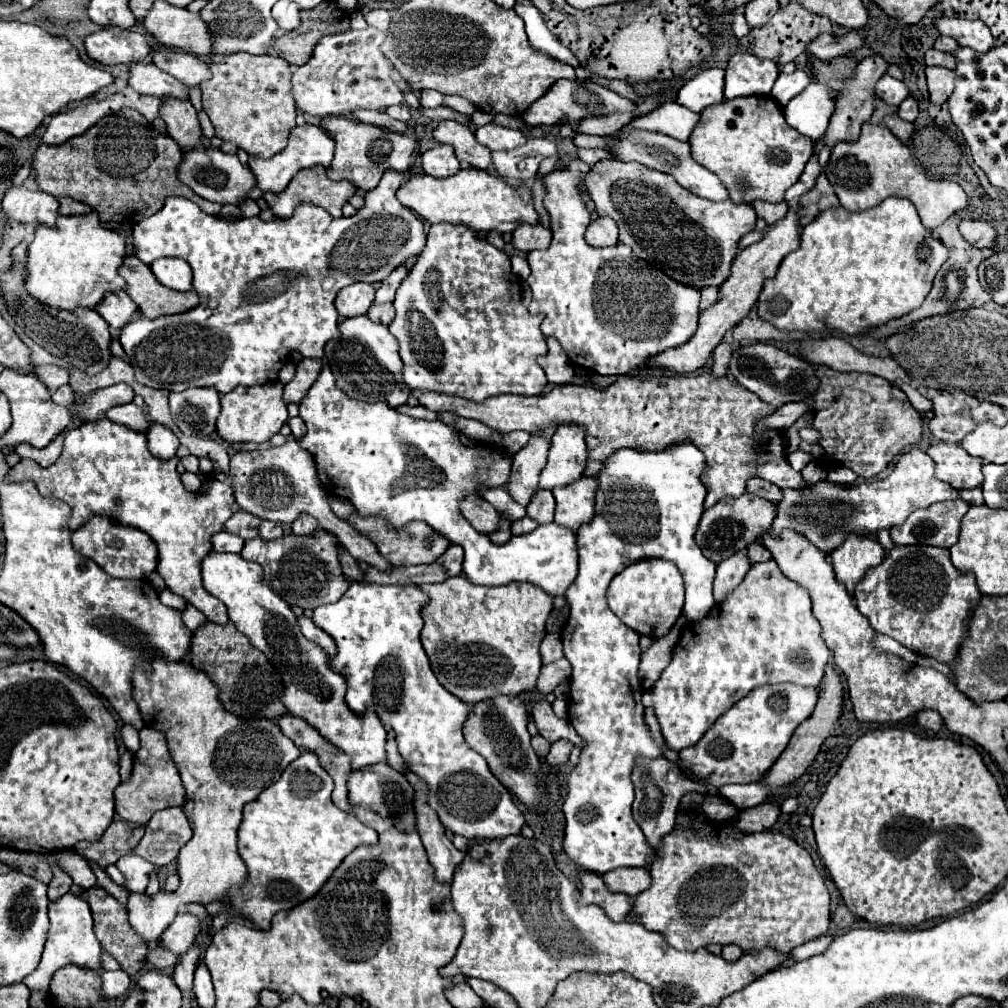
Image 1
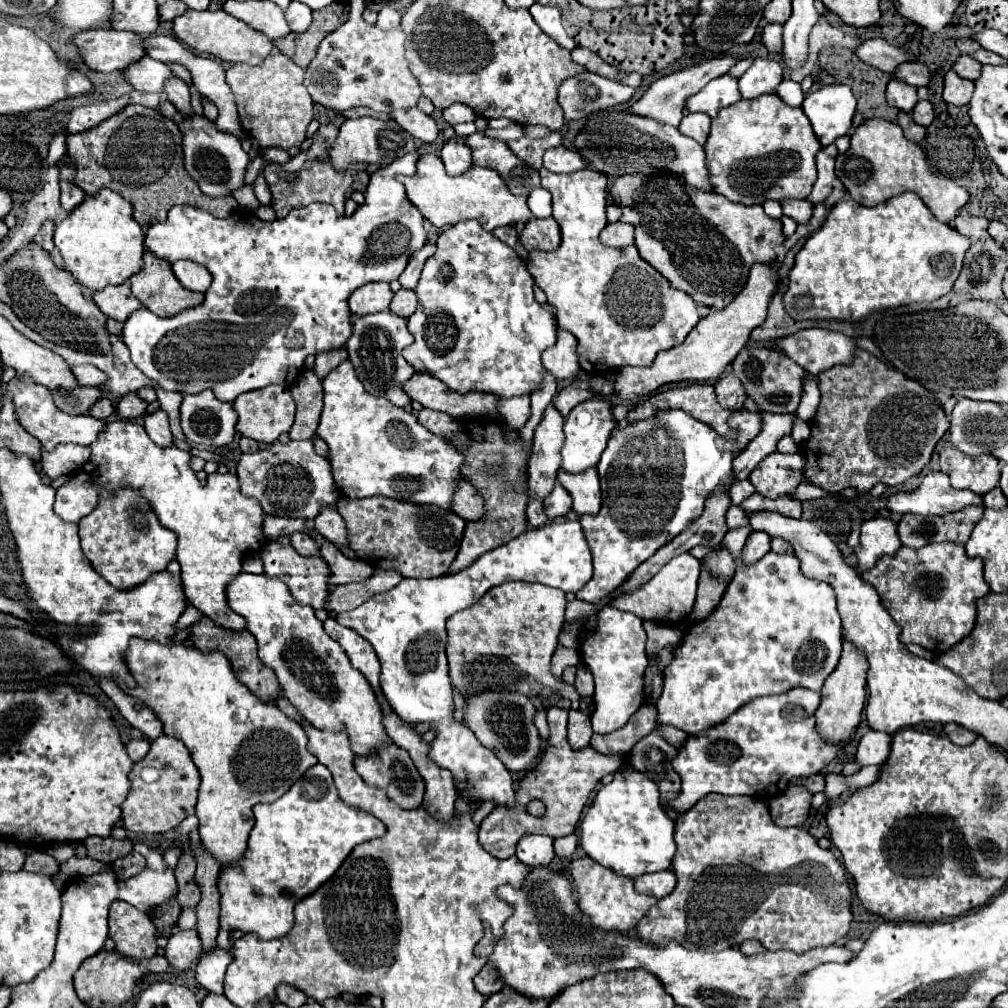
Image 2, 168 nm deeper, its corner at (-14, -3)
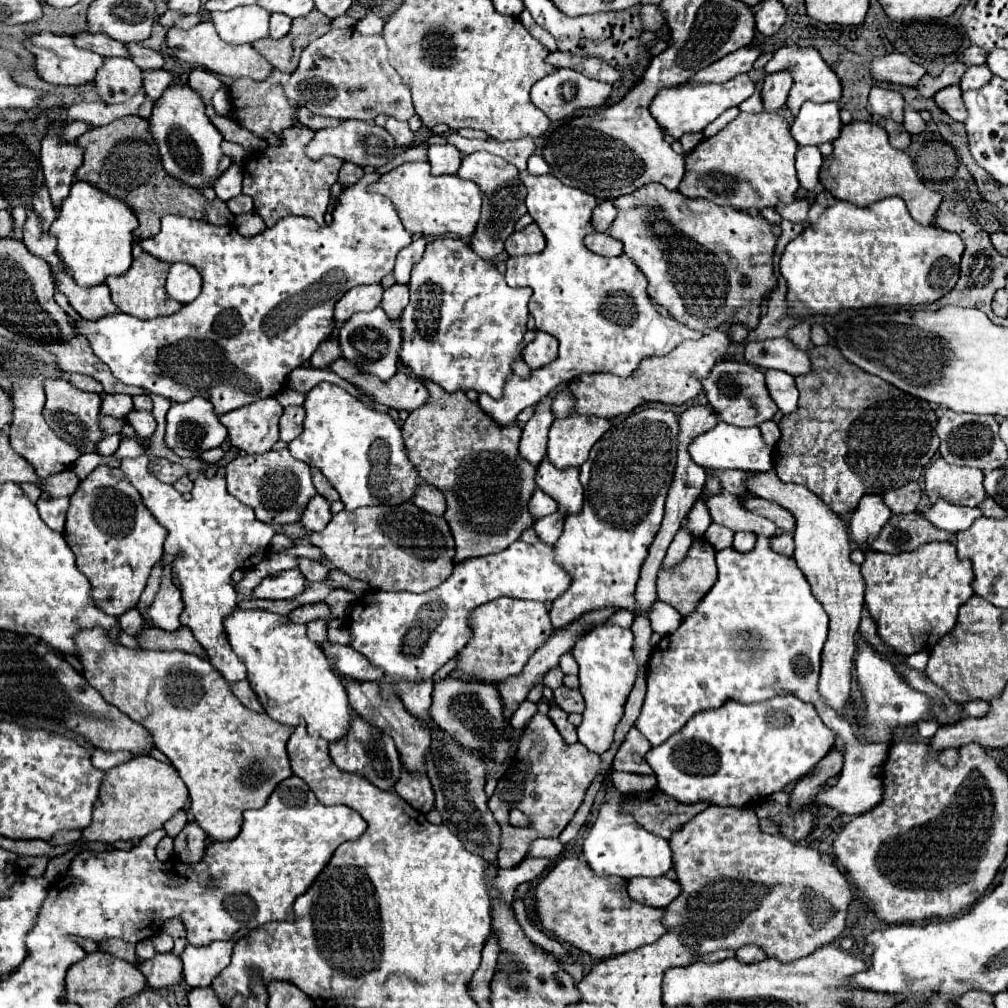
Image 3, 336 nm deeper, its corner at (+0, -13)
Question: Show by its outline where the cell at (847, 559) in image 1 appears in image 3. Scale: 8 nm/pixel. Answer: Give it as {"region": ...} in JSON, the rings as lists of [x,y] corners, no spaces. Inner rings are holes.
{"region":[[[873,494],[861,498],[851,518],[851,526],[849,526],[851,538],[857,544],[867,546],[867,542],[879,534],[879,530],[885,526],[889,518],[891,518],[891,510],[885,506],[883,496]]]}

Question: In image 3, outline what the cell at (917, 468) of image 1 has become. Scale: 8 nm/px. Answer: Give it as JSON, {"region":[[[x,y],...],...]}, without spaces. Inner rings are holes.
{"region":[[[937,500],[937,504],[929,506],[929,510],[923,512],[923,516],[937,528],[955,534],[969,528],[983,514],[979,508],[965,508],[965,506],[949,504],[945,500]]]}

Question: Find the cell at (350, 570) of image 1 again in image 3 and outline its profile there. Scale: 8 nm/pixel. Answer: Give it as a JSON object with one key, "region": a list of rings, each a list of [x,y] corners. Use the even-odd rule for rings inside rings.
{"region":[[[313,496],[313,500],[309,500],[305,512],[303,512],[303,518],[301,518],[301,524],[309,530],[323,530],[329,520],[331,520],[331,502],[325,500],[323,496]]]}

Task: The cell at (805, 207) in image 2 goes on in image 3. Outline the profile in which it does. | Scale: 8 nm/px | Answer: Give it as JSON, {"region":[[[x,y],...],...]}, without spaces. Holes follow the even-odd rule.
{"region":[[[795,200],[795,202],[791,202],[791,204],[779,204],[779,206],[777,206],[777,212],[779,212],[783,218],[791,220],[791,222],[801,222],[801,224],[805,224],[805,222],[807,222],[807,212],[809,212],[809,208],[811,208],[811,202],[809,202],[809,200]]]}

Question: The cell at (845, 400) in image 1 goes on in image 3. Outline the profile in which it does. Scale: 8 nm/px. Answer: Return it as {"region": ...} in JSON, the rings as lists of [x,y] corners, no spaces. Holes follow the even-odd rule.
{"region":[[[817,346],[809,350],[811,372],[795,378],[799,390],[799,408],[779,422],[781,438],[775,446],[775,474],[783,482],[807,486],[835,514],[853,512],[865,494],[883,494],[891,488],[901,488],[907,482],[919,480],[931,458],[937,454],[939,436],[935,432],[937,414],[933,408],[885,380],[865,374],[861,368],[847,362],[835,346]]]}

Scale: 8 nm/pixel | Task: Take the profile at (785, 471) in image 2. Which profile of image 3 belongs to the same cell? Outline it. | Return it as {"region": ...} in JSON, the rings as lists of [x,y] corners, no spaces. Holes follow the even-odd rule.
{"region":[[[711,470],[711,474],[717,474],[717,478],[721,478],[721,486],[723,490],[729,490],[733,494],[743,494],[745,490],[745,478],[747,472],[743,470]]]}

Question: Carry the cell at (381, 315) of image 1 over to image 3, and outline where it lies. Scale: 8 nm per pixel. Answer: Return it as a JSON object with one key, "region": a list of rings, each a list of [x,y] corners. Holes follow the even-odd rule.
{"region":[[[393,284],[383,292],[381,308],[387,312],[391,320],[399,318],[403,308],[409,304],[409,286],[407,284]]]}

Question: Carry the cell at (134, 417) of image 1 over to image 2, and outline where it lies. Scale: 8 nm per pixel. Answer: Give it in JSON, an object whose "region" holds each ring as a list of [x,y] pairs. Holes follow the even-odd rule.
{"region":[[[127,394],[117,404],[117,414],[121,418],[139,418],[147,412],[147,404],[137,394]]]}

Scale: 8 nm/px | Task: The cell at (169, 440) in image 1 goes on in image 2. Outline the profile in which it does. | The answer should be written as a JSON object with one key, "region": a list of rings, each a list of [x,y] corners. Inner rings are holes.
{"region":[[[157,410],[149,416],[145,416],[145,430],[149,434],[149,438],[161,446],[161,448],[167,448],[167,446],[173,446],[173,434],[171,434],[171,426],[169,426],[169,418],[163,410]]]}

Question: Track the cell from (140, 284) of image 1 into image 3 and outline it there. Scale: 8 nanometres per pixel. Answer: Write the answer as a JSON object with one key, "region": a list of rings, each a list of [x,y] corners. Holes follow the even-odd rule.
{"region":[[[139,242],[133,244],[133,264],[131,268],[121,274],[121,276],[109,276],[105,280],[105,284],[109,286],[111,290],[111,298],[113,302],[117,304],[117,308],[125,314],[131,314],[131,316],[137,316],[141,320],[147,320],[147,318],[157,318],[157,316],[171,316],[175,314],[181,304],[173,298],[169,298],[167,290],[165,290],[165,280],[167,280],[167,272],[169,272],[169,266],[167,262],[161,262],[157,258],[153,258],[151,254],[147,254]]]}

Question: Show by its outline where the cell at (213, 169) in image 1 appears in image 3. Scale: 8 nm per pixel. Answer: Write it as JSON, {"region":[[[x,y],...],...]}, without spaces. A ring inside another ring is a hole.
{"region":[[[175,80],[175,84],[169,86],[165,94],[161,94],[149,118],[149,132],[157,142],[163,168],[171,176],[179,178],[181,182],[193,188],[203,188],[217,180],[219,160],[223,156],[221,152],[223,136],[207,118],[201,94],[197,94],[197,90],[193,90],[189,84]]]}

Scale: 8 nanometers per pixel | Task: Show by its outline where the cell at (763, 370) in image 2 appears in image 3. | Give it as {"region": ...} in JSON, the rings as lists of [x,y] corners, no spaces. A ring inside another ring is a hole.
{"region":[[[719,360],[711,374],[701,380],[703,392],[709,400],[709,406],[713,406],[713,412],[719,420],[733,424],[733,426],[759,426],[765,420],[771,420],[777,412],[777,404],[767,394],[765,386],[765,374],[747,362],[735,362],[735,360]]]}

